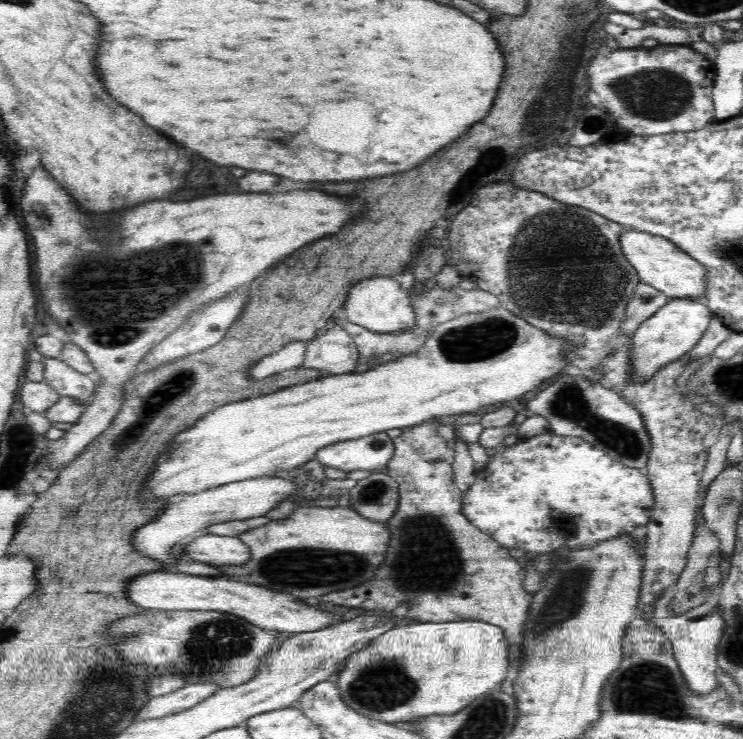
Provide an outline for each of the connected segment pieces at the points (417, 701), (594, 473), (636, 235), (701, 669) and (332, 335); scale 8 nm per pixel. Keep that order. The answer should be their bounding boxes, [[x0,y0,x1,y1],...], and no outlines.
[[336,621,510,722],[462,432,654,555],[620,229,706,299],[658,602,726,695],[302,324,360,374]]

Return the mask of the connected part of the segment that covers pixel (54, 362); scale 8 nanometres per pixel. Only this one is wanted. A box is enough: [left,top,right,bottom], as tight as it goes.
[44,357,99,402]

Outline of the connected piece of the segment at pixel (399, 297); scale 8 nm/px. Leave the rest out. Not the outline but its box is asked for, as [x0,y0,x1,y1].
[339,276,416,334]

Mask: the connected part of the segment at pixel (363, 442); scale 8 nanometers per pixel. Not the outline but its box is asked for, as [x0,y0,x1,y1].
[315,431,394,473]

